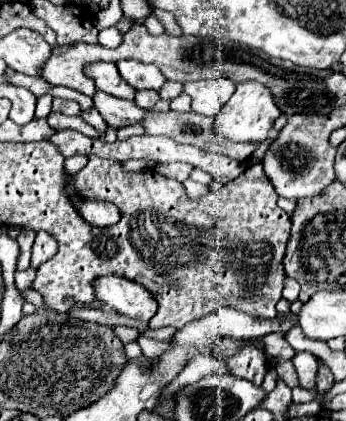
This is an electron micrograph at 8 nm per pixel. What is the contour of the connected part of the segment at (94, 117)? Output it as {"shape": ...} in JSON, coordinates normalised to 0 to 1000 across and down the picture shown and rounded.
{"shape":[[[266,254],[254,264],[237,266],[234,278],[246,285],[246,290],[277,304],[292,328],[303,323],[312,297],[275,254]]]}

